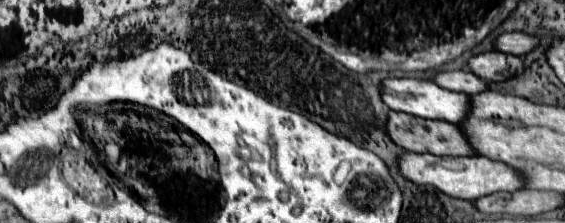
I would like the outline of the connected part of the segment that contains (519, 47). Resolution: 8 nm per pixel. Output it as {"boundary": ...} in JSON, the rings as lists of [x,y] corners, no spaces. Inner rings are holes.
{"boundary":[[[512,32],[512,34],[500,34],[494,40],[494,48],[500,52],[510,52],[514,56],[524,56],[528,54],[534,46],[538,44],[536,38],[528,36],[528,34],[520,34],[520,32]]]}

